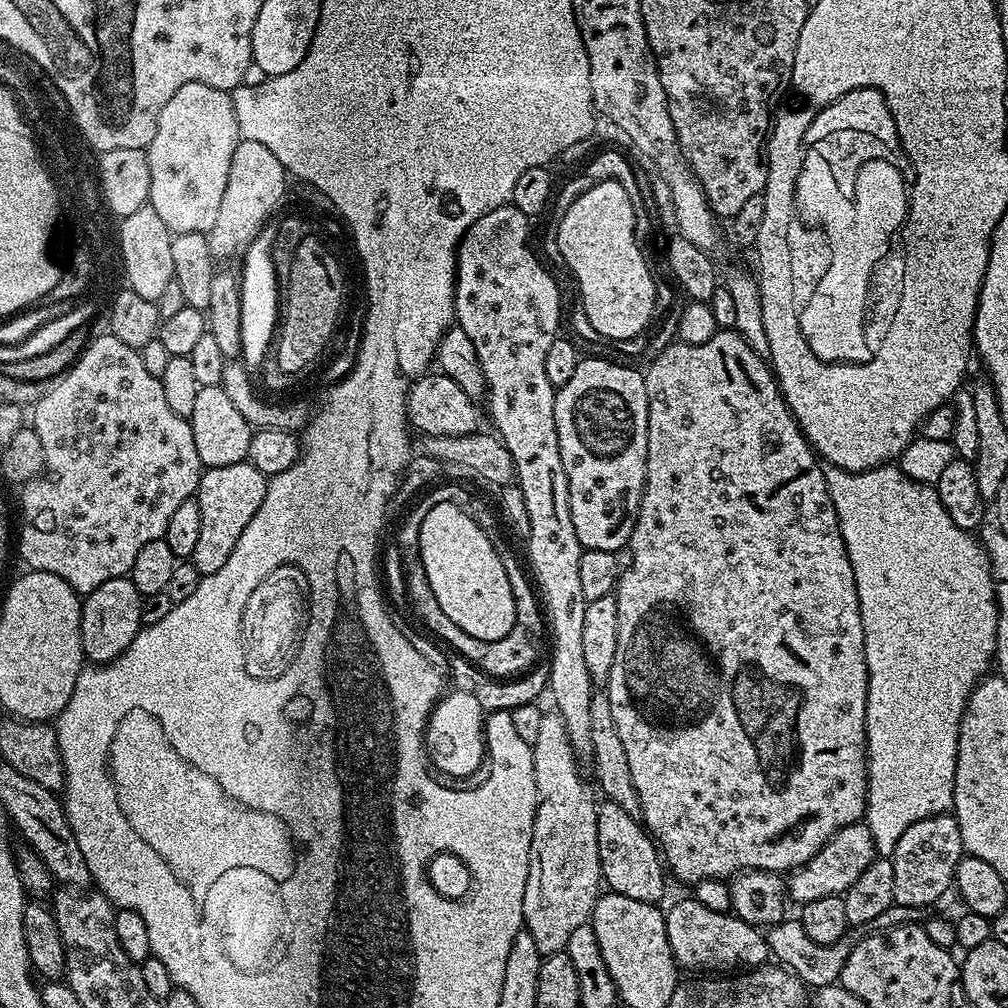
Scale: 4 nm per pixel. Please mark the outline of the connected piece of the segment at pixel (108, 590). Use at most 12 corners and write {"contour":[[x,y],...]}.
{"contour":[[119,576],[80,606],[85,661],[109,664],[140,633],[140,591]]}

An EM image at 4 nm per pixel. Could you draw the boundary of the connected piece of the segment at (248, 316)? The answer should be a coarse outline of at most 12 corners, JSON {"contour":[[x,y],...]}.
{"contour":[[277,223],[242,257],[241,359],[257,373],[273,345],[280,287]]}

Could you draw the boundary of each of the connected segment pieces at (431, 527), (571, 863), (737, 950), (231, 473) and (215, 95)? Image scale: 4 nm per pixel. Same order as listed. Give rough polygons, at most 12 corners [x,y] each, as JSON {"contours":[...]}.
{"contours":[[[455,506],[424,520],[442,611],[494,642],[516,623],[502,558]],[[559,713],[532,757],[523,918],[541,957],[599,899],[598,802]],[[680,900],[664,917],[681,969],[759,968],[764,932]],[[247,460],[204,468],[190,563],[214,574],[258,514],[269,477]],[[190,82],[146,149],[173,236],[214,226],[241,139],[231,95]]]}

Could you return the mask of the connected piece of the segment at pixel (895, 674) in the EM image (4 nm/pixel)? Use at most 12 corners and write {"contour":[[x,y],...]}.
{"contour":[[896,466],[824,477],[868,671],[863,823],[953,811],[987,554]]}

